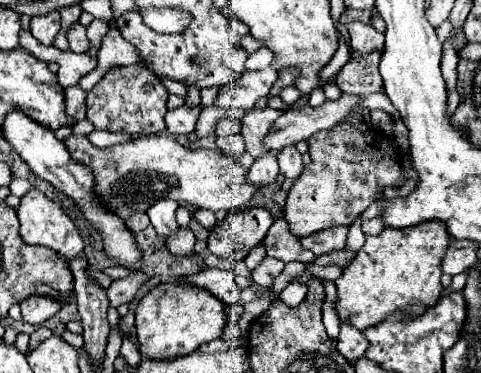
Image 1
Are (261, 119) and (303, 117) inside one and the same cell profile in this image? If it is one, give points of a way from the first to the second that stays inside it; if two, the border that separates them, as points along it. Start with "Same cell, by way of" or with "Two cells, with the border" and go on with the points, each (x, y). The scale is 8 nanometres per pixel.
Two cells, with the border (267, 151), (263, 143), (264, 138), (272, 124), (279, 119), (284, 111)

